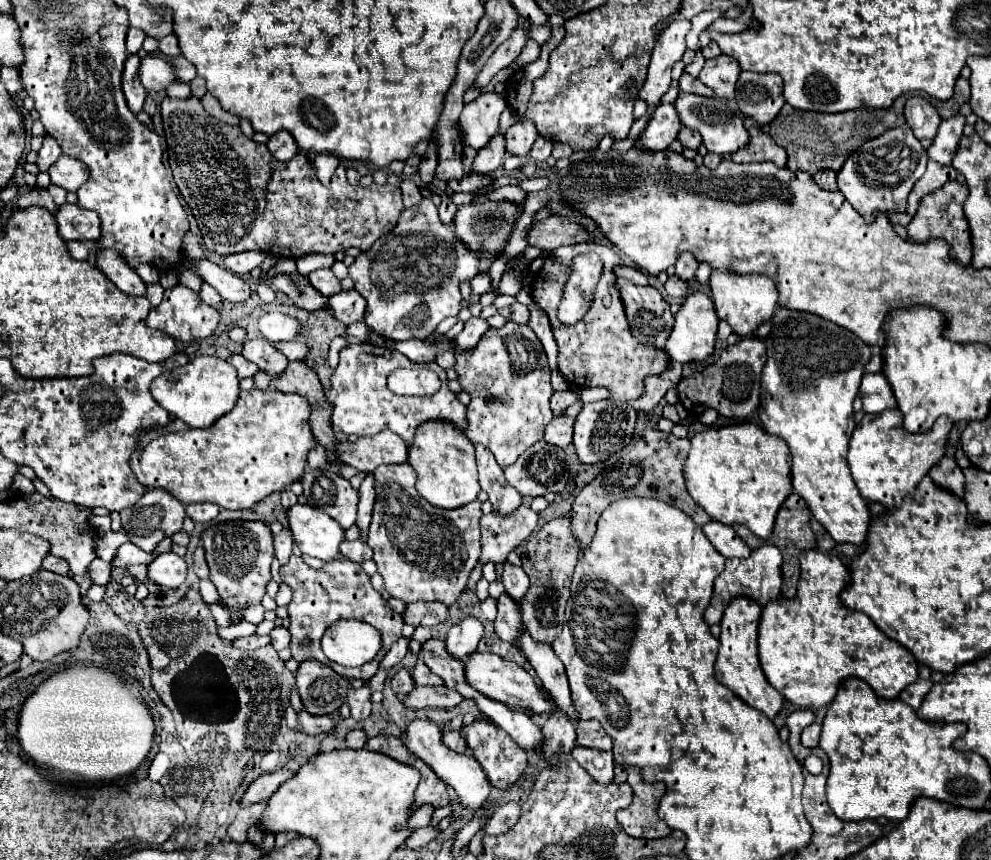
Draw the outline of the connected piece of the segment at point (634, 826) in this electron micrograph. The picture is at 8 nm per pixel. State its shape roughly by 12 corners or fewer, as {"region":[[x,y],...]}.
{"region":[[627,766],[633,802],[617,820],[633,838],[665,838],[671,828],[657,816],[665,784],[647,784]]}

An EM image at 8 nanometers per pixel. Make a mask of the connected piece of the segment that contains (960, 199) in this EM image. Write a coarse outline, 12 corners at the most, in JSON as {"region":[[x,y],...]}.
{"region":[[957,180],[921,200],[907,226],[909,238],[943,238],[961,264],[971,262],[963,202]]}

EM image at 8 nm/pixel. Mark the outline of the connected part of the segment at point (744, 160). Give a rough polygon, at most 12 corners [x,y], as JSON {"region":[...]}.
{"region":[[745,118],[751,134],[747,148],[733,154],[733,162],[775,162],[787,166],[785,148],[763,134],[753,118]]}

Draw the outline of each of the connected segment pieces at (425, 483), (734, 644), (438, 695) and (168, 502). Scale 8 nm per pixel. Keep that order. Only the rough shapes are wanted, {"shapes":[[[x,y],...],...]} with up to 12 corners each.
{"shapes":[[[447,420],[423,422],[409,448],[417,492],[439,508],[481,490],[475,446]],[[749,598],[721,620],[715,678],[773,720],[783,696],[757,656],[759,614]],[[417,686],[407,708],[455,708],[463,696],[447,686]],[[163,488],[121,510],[131,542],[151,552],[183,526],[185,506]]]}

